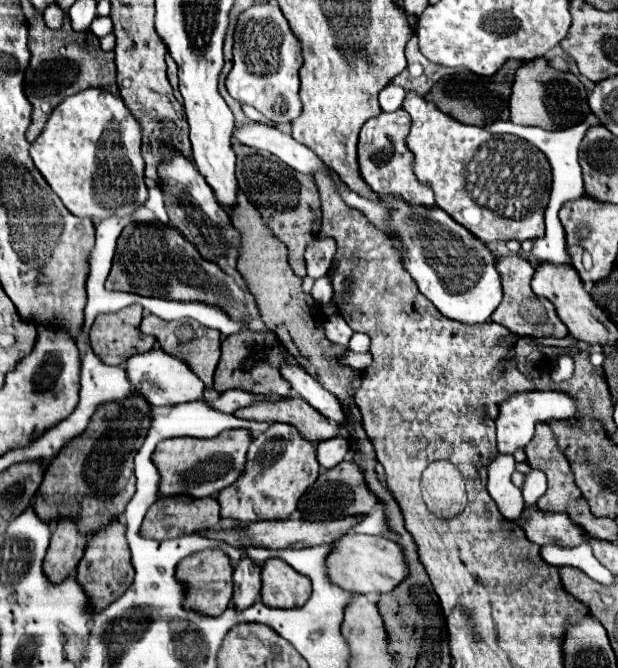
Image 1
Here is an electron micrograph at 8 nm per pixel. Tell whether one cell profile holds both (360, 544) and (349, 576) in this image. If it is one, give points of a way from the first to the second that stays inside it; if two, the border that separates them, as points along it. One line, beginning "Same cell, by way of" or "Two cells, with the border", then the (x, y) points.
Same cell, by way of (358, 561)

